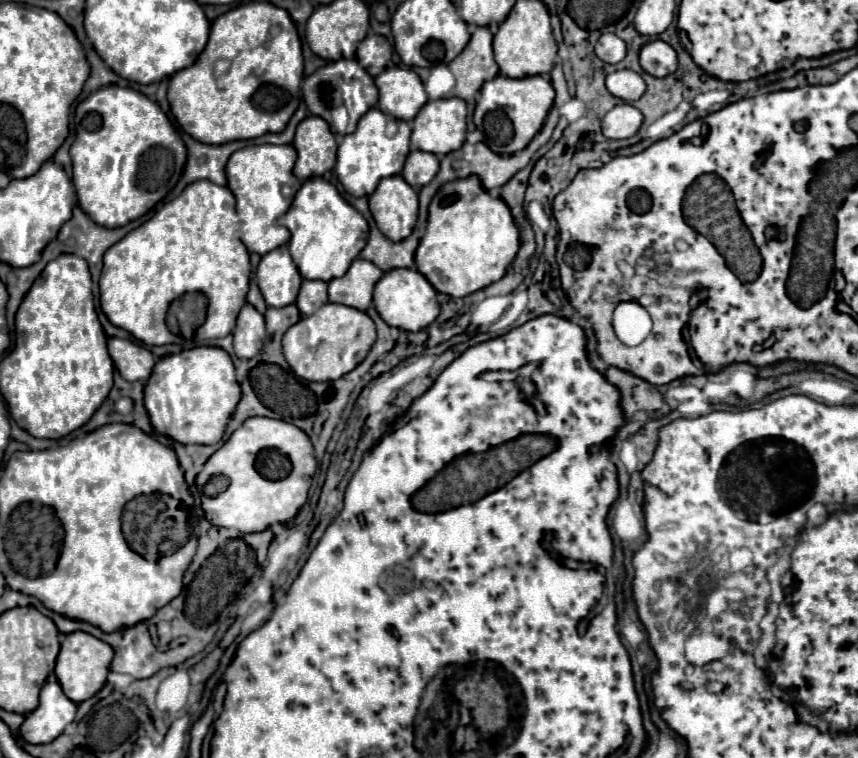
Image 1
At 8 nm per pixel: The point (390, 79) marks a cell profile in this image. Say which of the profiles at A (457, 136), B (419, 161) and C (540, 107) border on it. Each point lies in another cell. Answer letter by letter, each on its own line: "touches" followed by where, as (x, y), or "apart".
A: touches (418, 110)
B: apart
C: apart

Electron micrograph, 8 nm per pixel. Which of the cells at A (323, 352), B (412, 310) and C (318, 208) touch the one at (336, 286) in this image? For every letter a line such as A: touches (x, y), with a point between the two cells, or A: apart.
A: touches (346, 305)
B: touches (378, 280)
C: touches (346, 271)

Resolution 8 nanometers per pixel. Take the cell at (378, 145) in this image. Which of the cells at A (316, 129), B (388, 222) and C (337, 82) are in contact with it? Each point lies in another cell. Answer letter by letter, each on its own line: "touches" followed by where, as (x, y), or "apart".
A: touches (335, 156)
B: touches (383, 179)
C: touches (357, 123)

